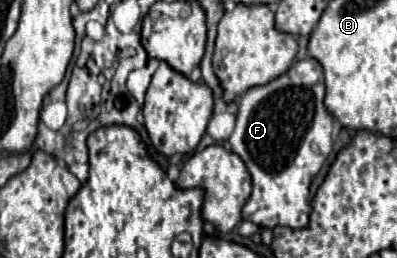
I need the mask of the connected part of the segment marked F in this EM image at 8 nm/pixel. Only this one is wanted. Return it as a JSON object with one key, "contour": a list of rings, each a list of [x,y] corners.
{"contour":[[[315,58],[293,62],[285,74],[263,86],[249,88],[241,96],[237,124],[229,142],[253,178],[253,194],[243,206],[243,220],[259,228],[305,228],[309,224],[309,186],[331,152],[335,128],[335,118],[327,112],[323,100],[325,78]]]}

